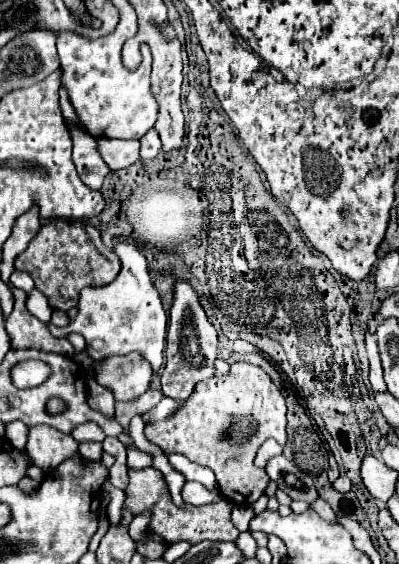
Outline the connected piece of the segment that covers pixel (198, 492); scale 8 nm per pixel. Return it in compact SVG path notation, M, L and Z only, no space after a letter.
M187 482L185 486L183 486L183 500L187 502L187 504L210 504L211 502L217 502L217 500L221 500L223 496L215 490L215 492L209 492L203 484L199 484L199 482Z

